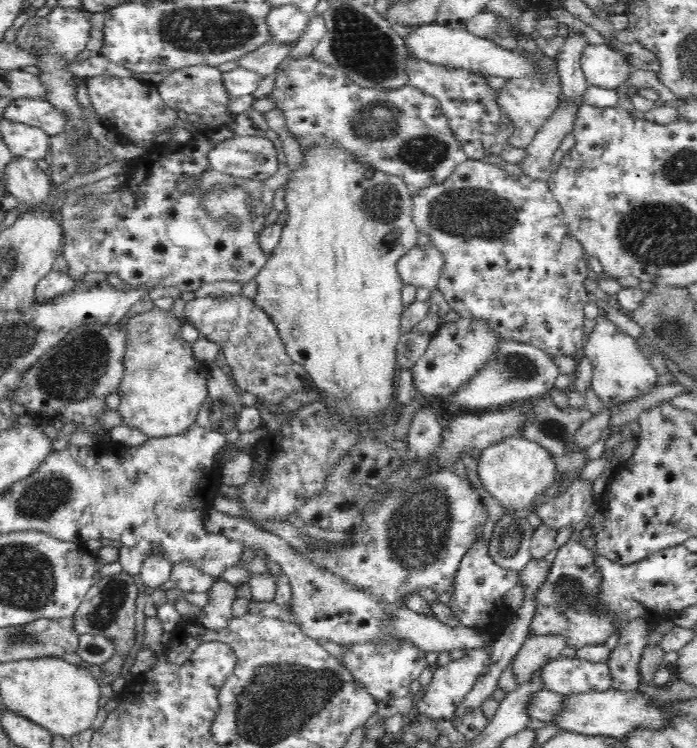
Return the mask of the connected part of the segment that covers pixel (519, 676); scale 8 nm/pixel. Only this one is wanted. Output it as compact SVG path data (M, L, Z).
M529 637L520 646L510 662L510 672L514 674L518 686L527 685L533 681L535 674L550 660L560 656L564 648L562 639L558 637Z

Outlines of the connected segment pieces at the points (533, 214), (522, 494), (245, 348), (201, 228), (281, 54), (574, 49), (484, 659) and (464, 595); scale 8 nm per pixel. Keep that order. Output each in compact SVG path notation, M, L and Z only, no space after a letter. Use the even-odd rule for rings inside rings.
M466 158L460 162L454 170L444 178L444 182L430 184L430 186L420 186L418 194L412 191L412 224L416 227L416 235L428 236L429 245L439 252L443 265L440 266L440 276L438 276L437 287L443 292L447 303L451 309L456 310L459 315L468 320L480 321L496 333L502 341L518 341L530 344L540 350L544 350L551 358L555 356L578 357L584 348L584 321L586 302L590 300L590 292L585 289L584 281L587 277L586 255L580 242L573 237L569 224L564 213L555 199L547 180L538 180L527 174L514 178L510 173L506 173L498 165L482 162L474 158Z
M522 436L503 438L482 448L476 471L482 487L506 510L530 509L532 502L555 480L556 464L543 446Z
M240 295L232 298L195 298L183 309L184 322L193 324L205 338L221 346L234 385L246 398L261 396L278 405L290 392L302 389L307 370L296 364L278 336L278 329L268 315L254 305L253 299Z
M248 110L238 113L234 122L222 126L216 130L199 131L192 128L192 146L182 144L178 140L178 135L172 140L163 143L155 143L149 151L132 162L128 174L128 181L122 185L120 192L104 193L99 196L97 202L97 214L99 217L93 222L93 228L96 231L86 231L84 223L80 221L82 214L82 195L70 193L65 196L63 204L63 223L62 242L60 253L67 262L67 275L75 281L83 278L88 272L106 272L117 273L124 283L136 286L140 282L151 282L155 286L176 286L180 290L198 290L203 284L212 284L213 282L232 282L246 284L250 282L256 272L264 266L267 255L260 250L258 245L258 232L262 230L265 222L265 216L272 208L272 201L275 192L283 187L288 176L290 168L286 163L286 154L282 149L282 141L278 134L270 128L266 122L266 112L258 110ZM240 136L262 136L273 140L277 148L277 157L279 158L278 170L267 179L262 181L241 179L232 175L222 174L216 170L209 161L209 152L220 142L226 139ZM183 175L193 175L201 178L198 190L191 194L178 191L175 186L176 181ZM218 188L225 191L229 188L242 189L246 193L246 205L248 205L248 214L244 218L230 218L227 214L218 216L205 206L205 196Z
M266 42L260 49L244 54L238 61L238 66L246 70L259 72L268 76L274 72L274 68L282 63L289 54L291 46L277 46L272 42Z
M570 30L565 39L560 54L556 56L562 95L581 100L587 86L581 62L584 58L584 50L590 45L584 32L578 30Z
M478 649L467 651L467 655L463 659L449 661L444 667L439 666L434 670L425 691L418 695L415 708L432 719L452 721L457 714L457 708L473 689L478 676L482 674L482 670L488 664L488 658L490 658L490 649Z
M480 539L462 559L457 572L456 596L451 598L451 610L465 627L484 627L492 620L494 610L504 608L502 598L516 584L519 584L518 571L496 564L489 547Z

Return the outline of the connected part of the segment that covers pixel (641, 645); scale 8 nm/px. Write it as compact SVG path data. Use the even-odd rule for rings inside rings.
M636 619L628 623L619 636L619 645L611 650L607 660L610 671L610 689L624 693L638 693L644 681L640 675L640 658L647 646L650 629L644 621Z

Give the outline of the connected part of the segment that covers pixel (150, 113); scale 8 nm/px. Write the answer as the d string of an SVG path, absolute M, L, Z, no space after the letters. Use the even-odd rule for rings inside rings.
M93 76L86 83L89 98L101 124L115 134L120 144L152 142L160 132L168 129L177 120L177 110L163 101L154 83L114 76Z

